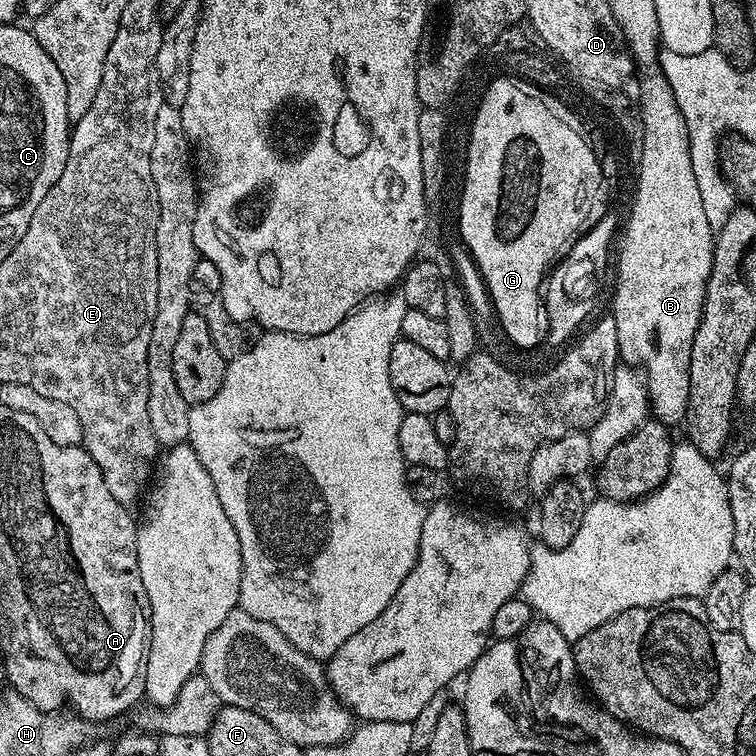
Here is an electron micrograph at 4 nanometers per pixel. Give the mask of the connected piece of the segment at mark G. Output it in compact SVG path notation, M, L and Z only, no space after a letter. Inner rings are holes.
M495 84L492 92L479 97L479 103L472 118L464 183L458 196L458 203L460 202L460 235L458 236L471 252L484 277L489 298L495 308L495 319L499 321L502 330L509 335L511 342L516 343L521 350L539 349L545 339L546 315L545 305L542 303L542 289L545 287L546 277L564 260L578 237L591 230L592 220L596 220L596 216L604 216L600 213L600 176L596 176L596 164L592 164L592 156L588 156L589 150L587 140L582 139L575 128L571 129L561 124L561 117L550 114L548 106L539 103L532 93L527 92L522 86Z

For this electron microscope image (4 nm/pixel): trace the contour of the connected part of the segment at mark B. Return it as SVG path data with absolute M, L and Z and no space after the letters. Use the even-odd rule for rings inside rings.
M659 76L646 86L644 97L641 102L644 103L644 114L646 124L649 126L649 132L646 136L645 159L641 164L639 180L634 185L636 191L636 201L632 204L632 213L628 216L628 229L623 229L624 245L620 248L618 255L618 279L616 289L612 299L612 317L618 330L618 346L620 347L620 360L628 366L639 366L642 369L642 375L648 386L648 403L650 412L655 419L658 419L669 426L675 426L676 423L683 421L688 414L688 399L690 398L690 350L694 346L694 334L700 325L702 318L702 306L706 298L708 289L708 279L712 269L712 255L714 254L714 229L710 222L706 222L706 210L702 206L702 194L698 194L698 181L694 179L694 166L690 166L690 142L688 141L688 131L686 122L678 122L678 114L675 108L670 107L670 98L668 96L668 87L666 87L666 78Z

